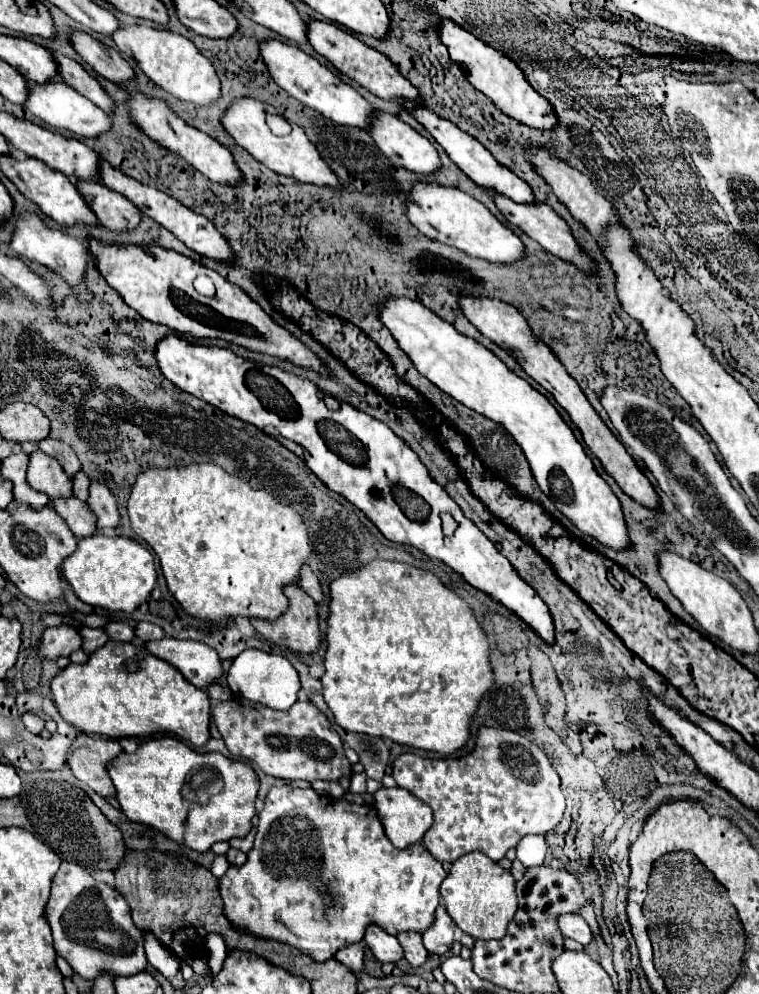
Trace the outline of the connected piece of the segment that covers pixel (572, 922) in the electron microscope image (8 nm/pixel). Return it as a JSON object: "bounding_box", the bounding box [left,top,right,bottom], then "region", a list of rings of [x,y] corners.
{"bounding_box":[557,913,593,945],"region":[[[579,913],[557,915],[557,927],[563,933],[563,937],[575,939],[581,945],[587,945],[593,939],[593,933],[591,933],[589,925],[583,921],[583,917]]]}

